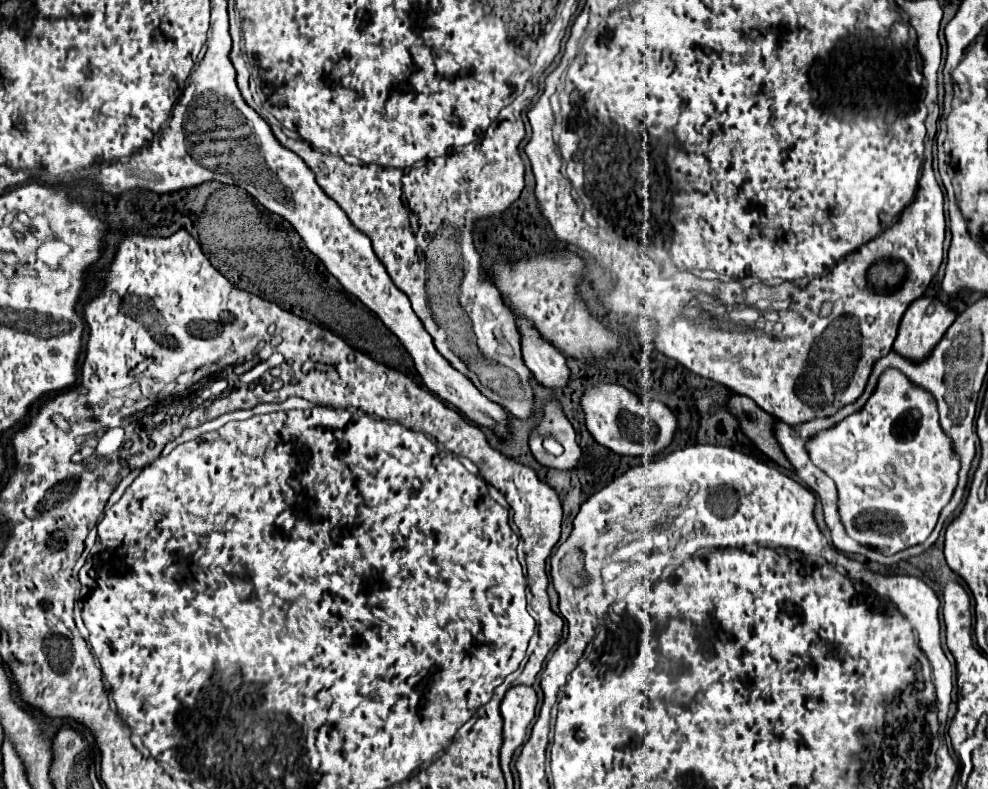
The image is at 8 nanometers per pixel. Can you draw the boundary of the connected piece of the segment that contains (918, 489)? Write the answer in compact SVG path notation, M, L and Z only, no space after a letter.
M892 368L880 376L874 394L860 412L844 418L808 442L808 454L814 464L836 482L838 510L848 536L886 556L922 544L930 536L942 508L952 498L960 470L960 462L956 454L952 454L952 442L940 428L932 396L910 384L906 376Z

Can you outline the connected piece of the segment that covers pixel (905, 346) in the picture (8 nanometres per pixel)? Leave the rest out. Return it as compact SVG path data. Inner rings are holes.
M918 298L904 314L898 336L894 340L896 354L906 360L926 360L934 346L942 340L944 332L954 322L956 314L934 298Z

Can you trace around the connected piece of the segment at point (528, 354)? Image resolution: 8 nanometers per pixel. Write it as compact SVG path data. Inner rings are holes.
M514 310L512 314L522 336L524 362L532 370L534 380L550 390L566 388L570 382L570 368L566 366L566 358L554 346L542 340L528 320L518 316Z

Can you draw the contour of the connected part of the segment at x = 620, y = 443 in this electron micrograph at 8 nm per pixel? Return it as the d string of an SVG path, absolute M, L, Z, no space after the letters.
M598 384L582 394L586 426L594 440L620 456L656 456L670 446L676 432L676 416L662 402L644 402L618 384Z

